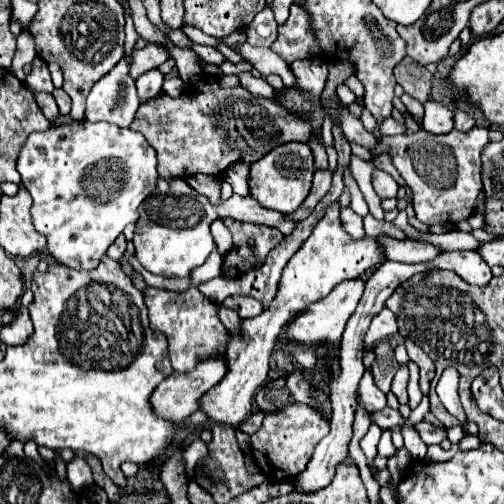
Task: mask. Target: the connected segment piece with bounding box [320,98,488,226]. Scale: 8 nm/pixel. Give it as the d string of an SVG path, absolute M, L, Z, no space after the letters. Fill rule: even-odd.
M322 100L322 110L332 116L332 120L342 128L342 134L348 142L362 144L376 154L390 152L392 162L404 182L412 188L412 206L416 212L416 218L422 220L428 226L434 224L456 224L460 220L466 220L474 212L476 196L483 190L481 180L480 152L488 144L488 128L474 126L470 132L458 132L452 130L448 134L430 134L426 130L418 130L416 134L402 134L402 136L384 136L378 144L376 138L362 126L360 118L350 114L348 106L340 100Z

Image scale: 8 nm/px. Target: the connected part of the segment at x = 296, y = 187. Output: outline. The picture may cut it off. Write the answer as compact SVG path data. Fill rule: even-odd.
M288 142L272 152L268 152L262 160L250 166L250 194L254 200L258 200L264 208L290 214L294 208L302 204L306 194L312 186L314 176L314 156L306 142Z

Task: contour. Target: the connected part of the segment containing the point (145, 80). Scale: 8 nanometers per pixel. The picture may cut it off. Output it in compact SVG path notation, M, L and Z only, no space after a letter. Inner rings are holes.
M150 70L150 72L142 74L136 80L136 90L138 90L140 104L144 104L144 102L152 100L154 96L158 96L162 92L162 82L164 82L164 76L158 70Z

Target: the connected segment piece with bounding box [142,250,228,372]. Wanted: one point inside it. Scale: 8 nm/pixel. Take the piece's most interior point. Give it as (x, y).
(190, 321)

